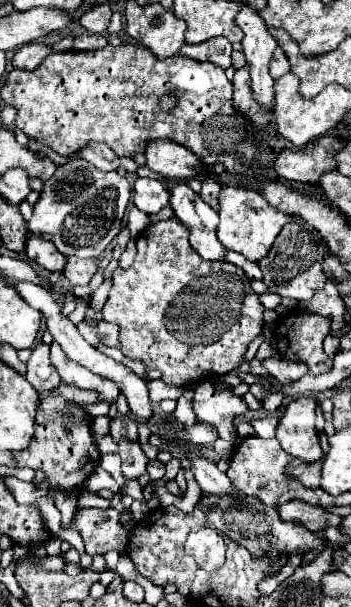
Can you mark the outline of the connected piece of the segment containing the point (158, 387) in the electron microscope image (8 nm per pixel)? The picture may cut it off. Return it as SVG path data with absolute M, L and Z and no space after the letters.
M161 379L149 381L147 386L149 399L155 401L155 403L159 403L159 401L163 401L163 399L179 399L181 393L183 393L183 387L169 387L169 385L165 385Z

